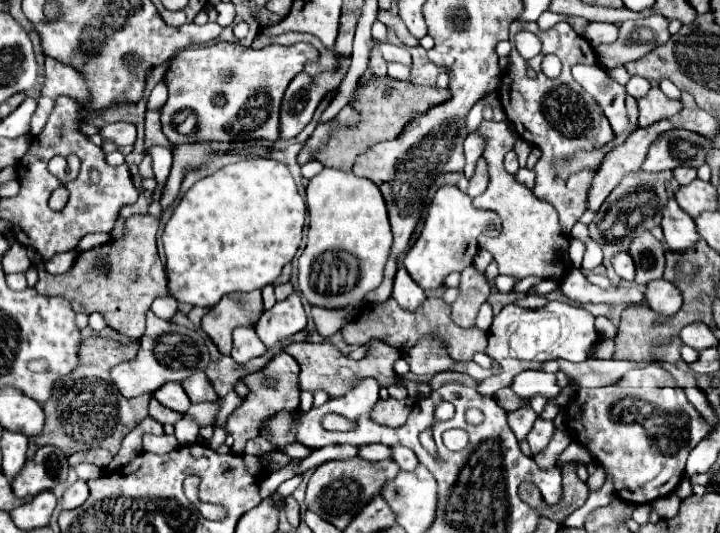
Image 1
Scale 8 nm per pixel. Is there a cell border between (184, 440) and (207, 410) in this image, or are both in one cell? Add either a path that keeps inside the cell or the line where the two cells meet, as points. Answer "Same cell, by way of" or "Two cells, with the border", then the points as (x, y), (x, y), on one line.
Two cells, with the border (182, 417), (189, 416), (189, 418), (192, 418), (193, 420), (195, 420), (195, 422), (197, 422), (197, 426), (199, 426), (200, 429)

